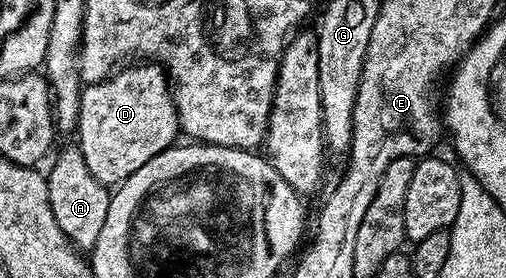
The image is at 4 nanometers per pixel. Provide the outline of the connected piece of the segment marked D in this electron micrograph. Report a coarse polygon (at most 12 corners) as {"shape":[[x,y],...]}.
{"shape":[[123,66],[82,88],[76,145],[117,185],[175,146],[171,80]]}

